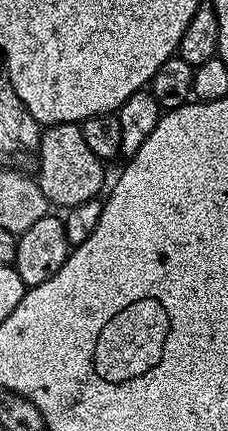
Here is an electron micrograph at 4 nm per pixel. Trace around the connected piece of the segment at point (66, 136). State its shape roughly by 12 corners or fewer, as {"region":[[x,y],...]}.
{"region":[[77,123],[41,133],[36,179],[69,210],[105,189],[103,159]]}

